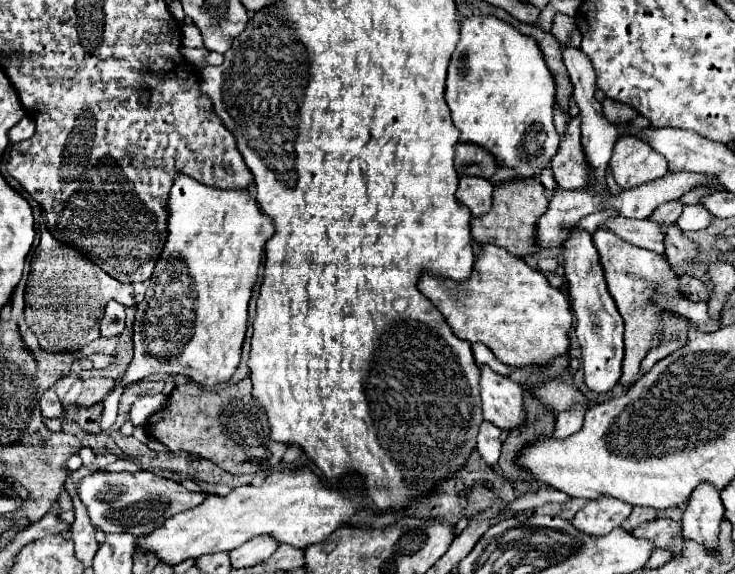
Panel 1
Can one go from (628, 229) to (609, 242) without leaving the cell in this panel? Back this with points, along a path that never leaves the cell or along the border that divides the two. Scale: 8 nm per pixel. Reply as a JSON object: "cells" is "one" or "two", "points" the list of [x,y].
{"cells":"two","points":[[602,226],[637,247],[664,255]]}

